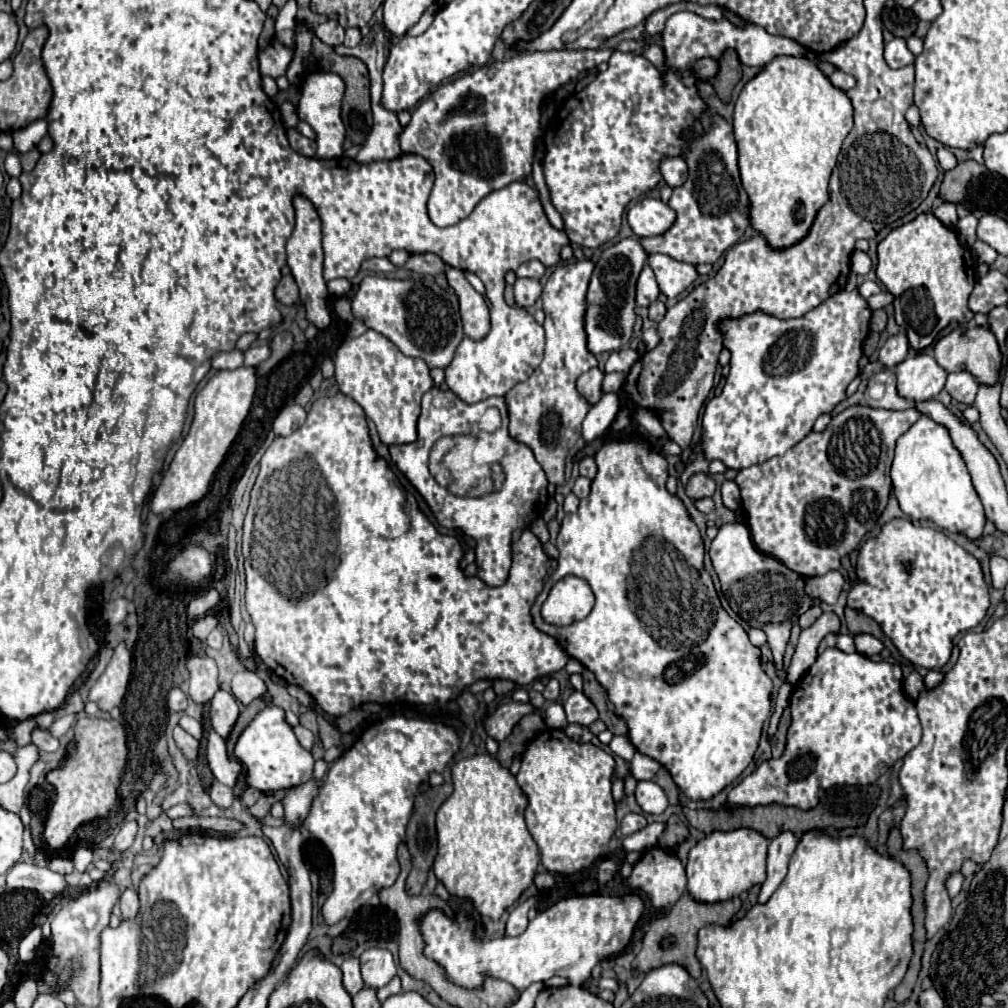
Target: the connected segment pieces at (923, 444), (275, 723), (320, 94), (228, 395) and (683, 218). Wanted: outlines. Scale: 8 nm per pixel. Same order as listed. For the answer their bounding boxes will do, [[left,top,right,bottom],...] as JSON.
[[890,415,984,539],[234,707,314,791],[298,69,344,159],[150,367,256,517],[642,117,750,265]]

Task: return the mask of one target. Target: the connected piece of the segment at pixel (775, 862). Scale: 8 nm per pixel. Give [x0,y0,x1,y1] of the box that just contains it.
[760,833,798,903]

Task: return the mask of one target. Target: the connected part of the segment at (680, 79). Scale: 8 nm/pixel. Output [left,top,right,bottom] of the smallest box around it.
[542,11,806,247]

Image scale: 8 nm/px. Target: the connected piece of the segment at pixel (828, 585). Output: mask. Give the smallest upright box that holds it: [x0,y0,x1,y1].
[806,571,846,605]

